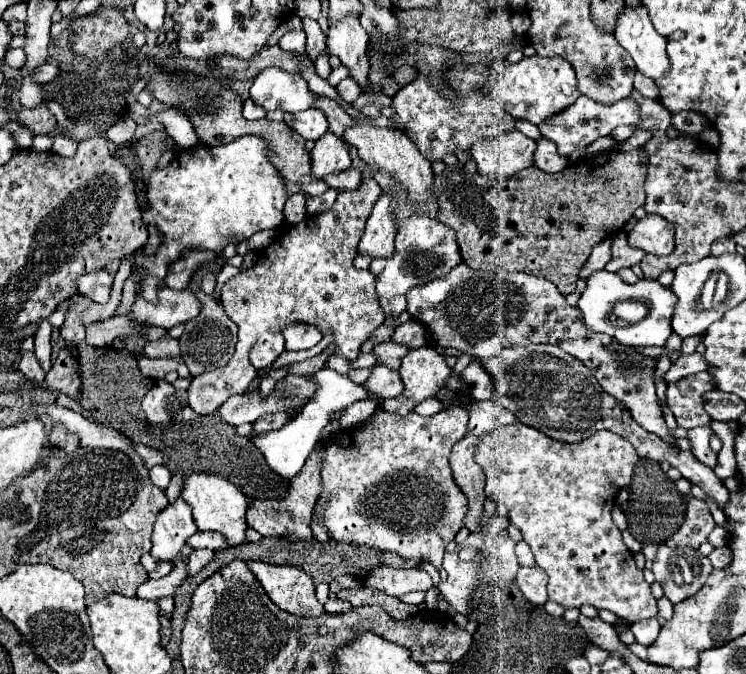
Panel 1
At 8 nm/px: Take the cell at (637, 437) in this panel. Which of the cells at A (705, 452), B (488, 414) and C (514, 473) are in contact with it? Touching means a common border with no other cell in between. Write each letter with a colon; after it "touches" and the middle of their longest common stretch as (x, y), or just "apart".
A: touches (701, 460)
B: touches (506, 409)
C: touches (585, 438)

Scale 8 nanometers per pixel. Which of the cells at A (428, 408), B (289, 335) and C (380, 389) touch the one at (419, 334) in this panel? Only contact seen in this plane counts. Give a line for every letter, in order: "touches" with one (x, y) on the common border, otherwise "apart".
A: apart
B: apart
C: apart

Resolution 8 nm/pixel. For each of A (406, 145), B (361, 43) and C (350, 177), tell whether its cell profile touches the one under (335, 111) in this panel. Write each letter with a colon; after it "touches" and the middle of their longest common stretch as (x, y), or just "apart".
A: touches (348, 127)
B: apart
C: apart

